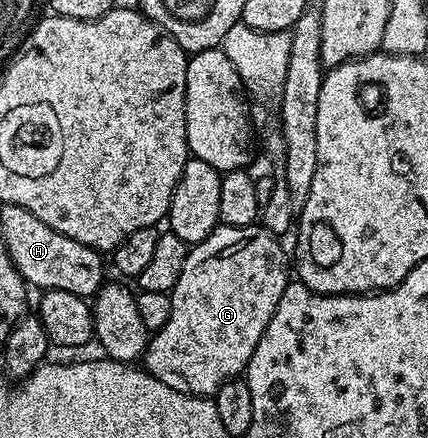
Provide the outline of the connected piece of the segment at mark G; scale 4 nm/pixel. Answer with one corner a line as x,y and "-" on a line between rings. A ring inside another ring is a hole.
254,222
247,226
221,224
214,228
213,233
206,240
192,245
187,254
187,262
183,262
183,271
179,274
179,282
175,282
172,292
169,293
171,318
162,328
156,329
150,335
149,347
145,349
143,357
144,371
148,372
150,376
159,378
159,382
171,386
171,390
179,390
183,394
204,396
206,398
216,396
217,391
228,384
230,380
238,379
248,369
251,354
255,354
255,346
259,346
259,338
263,338
263,330
267,330
267,322
271,322
271,318
279,306
279,298
283,298
283,290
291,282
291,264
290,261
289,264
285,261
285,252
281,249
281,243
282,241
273,233
261,227
260,223

